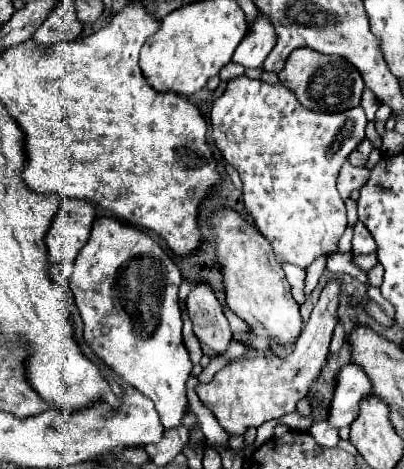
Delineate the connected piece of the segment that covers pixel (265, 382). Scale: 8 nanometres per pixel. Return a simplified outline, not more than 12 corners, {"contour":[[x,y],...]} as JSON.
{"contour":[[329,280],[293,354],[227,362],[197,396],[229,434],[295,410],[329,354]]}

